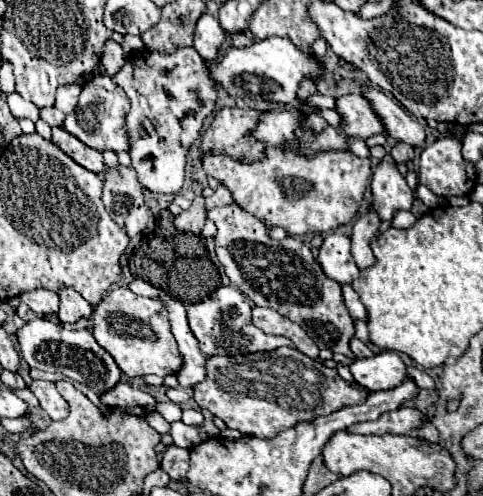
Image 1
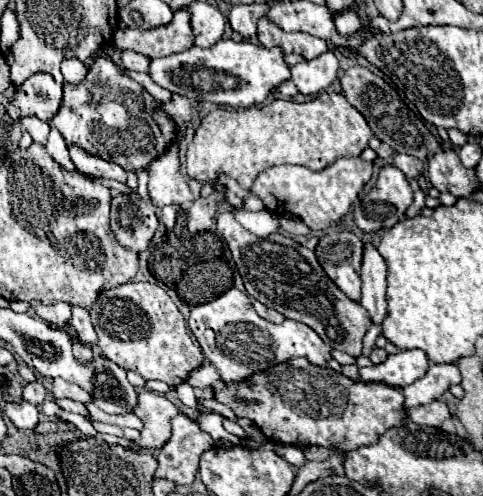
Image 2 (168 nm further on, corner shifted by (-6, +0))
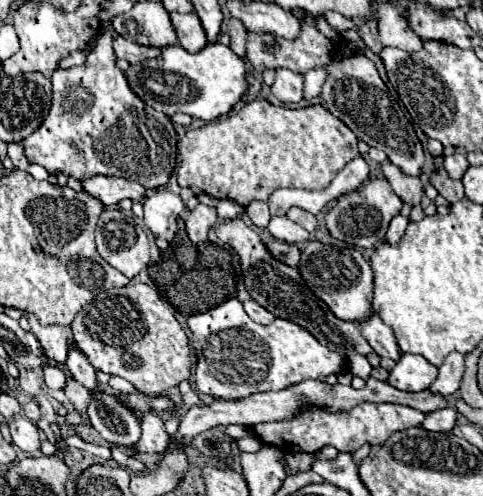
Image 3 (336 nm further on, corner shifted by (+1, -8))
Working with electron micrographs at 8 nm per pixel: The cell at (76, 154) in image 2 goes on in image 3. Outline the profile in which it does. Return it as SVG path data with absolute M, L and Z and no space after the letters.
M93 176L83 180L83 188L87 194L91 194L93 198L99 198L105 206L117 204L123 198L129 200L141 200L145 196L145 188L137 182L125 180L125 178L111 178L111 176Z

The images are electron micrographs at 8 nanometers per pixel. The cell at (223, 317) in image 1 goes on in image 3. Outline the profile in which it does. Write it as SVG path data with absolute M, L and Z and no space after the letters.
M237 296L209 312L189 316L187 324L191 330L191 346L197 356L195 386L199 392L213 398L241 400L255 392L283 390L307 378L325 382L329 374L339 376L347 370L345 356L319 344L319 340L299 324L283 318L275 318L269 326L253 322Z

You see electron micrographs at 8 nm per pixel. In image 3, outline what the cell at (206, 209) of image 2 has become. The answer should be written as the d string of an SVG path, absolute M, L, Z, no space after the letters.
M197 204L197 208L191 210L191 214L187 218L187 234L189 234L189 240L193 244L205 242L207 240L207 232L215 226L217 220L219 218L217 218L215 208L205 206L205 204Z

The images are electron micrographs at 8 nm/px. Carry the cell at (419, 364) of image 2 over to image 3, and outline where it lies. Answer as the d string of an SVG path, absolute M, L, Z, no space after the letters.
M403 354L397 366L389 372L389 384L397 390L421 392L427 390L429 384L437 378L437 366L429 364L423 356Z

